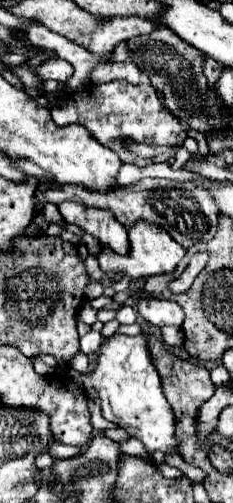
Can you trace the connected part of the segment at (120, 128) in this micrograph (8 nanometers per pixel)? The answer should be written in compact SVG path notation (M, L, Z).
M110 81L110 83L100 83L100 85L86 85L80 91L60 91L56 97L58 97L56 103L52 103L50 107L51 117L56 125L60 127L70 125L70 123L84 125L100 143L114 149L124 163L146 167L150 163L168 161L174 155L174 151L168 151L150 159L136 157L132 155L132 151L126 151L126 145L124 145L126 139L134 139L136 143L158 145L158 147L180 147L182 141L186 139L184 127L162 105L160 97L156 95L150 83L130 85L128 81Z

